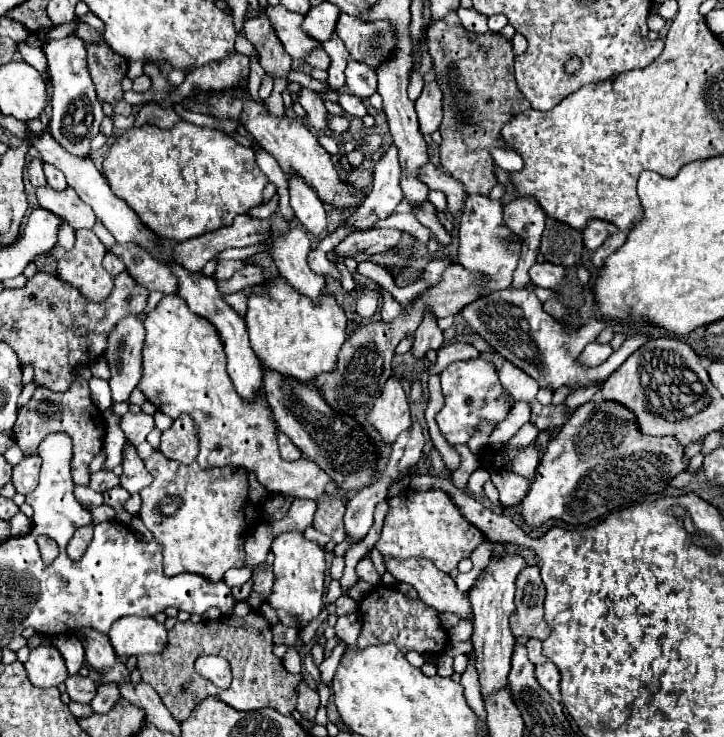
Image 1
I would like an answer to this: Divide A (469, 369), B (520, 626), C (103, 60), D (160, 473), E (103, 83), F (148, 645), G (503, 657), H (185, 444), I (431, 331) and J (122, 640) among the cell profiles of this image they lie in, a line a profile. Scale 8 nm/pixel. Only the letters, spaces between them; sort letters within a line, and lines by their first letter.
A
B
C E
D
F J
G
H
I

